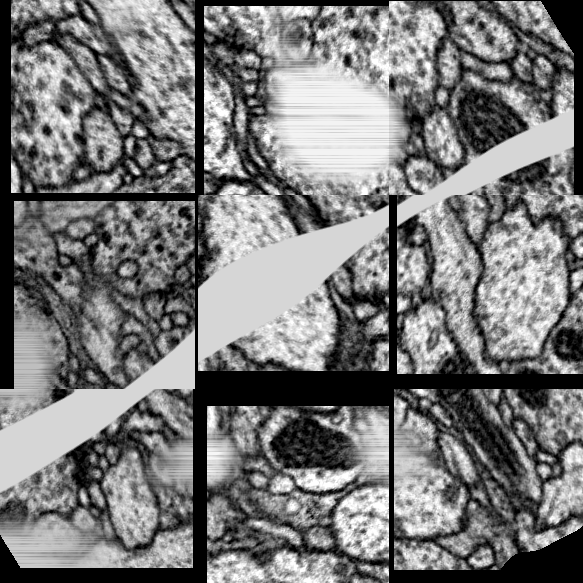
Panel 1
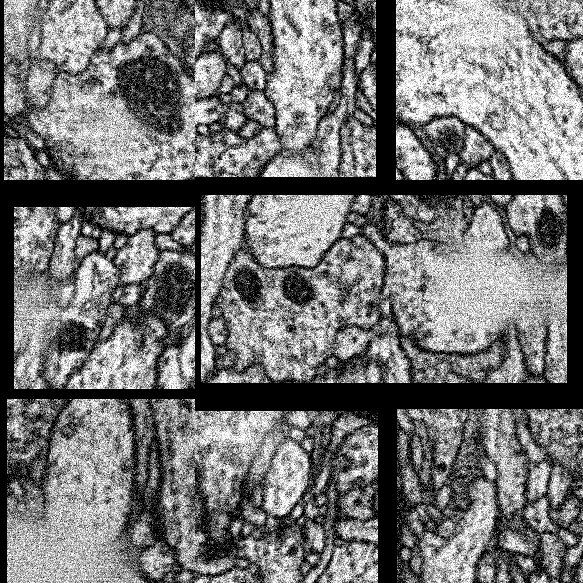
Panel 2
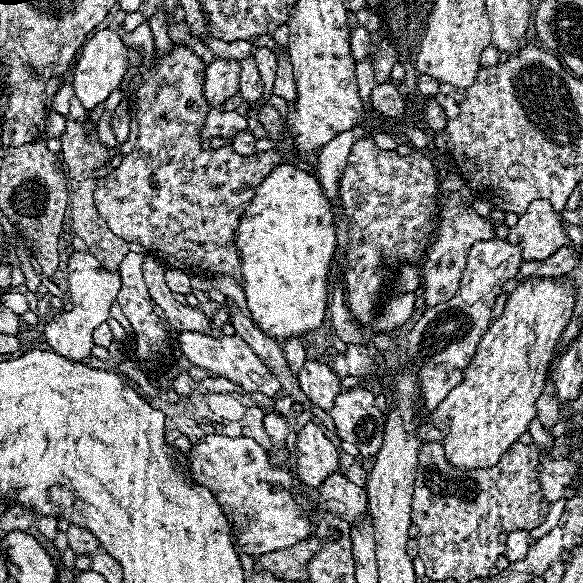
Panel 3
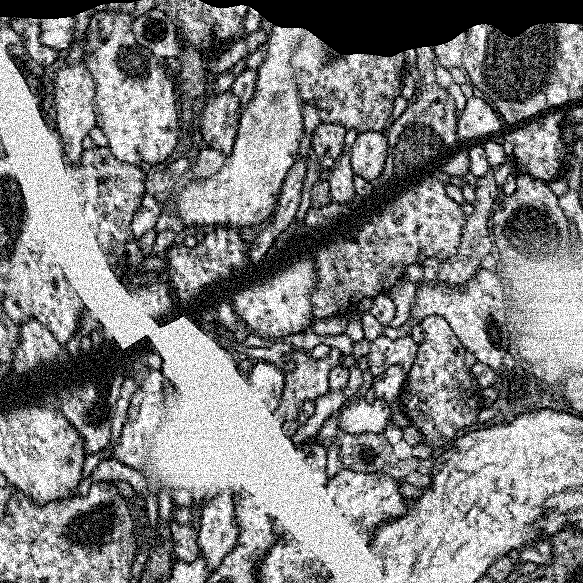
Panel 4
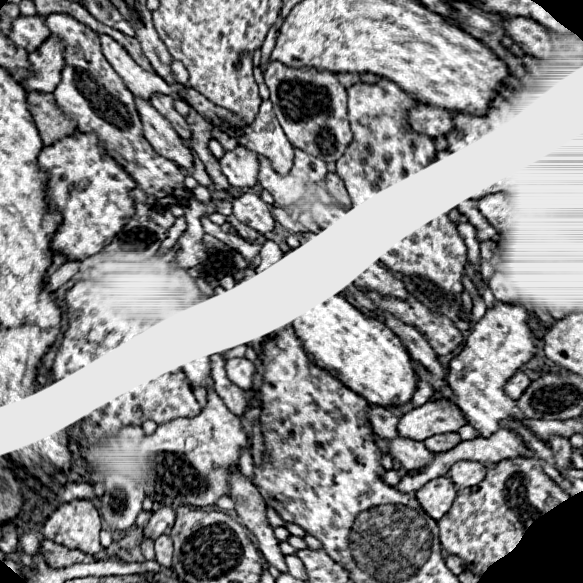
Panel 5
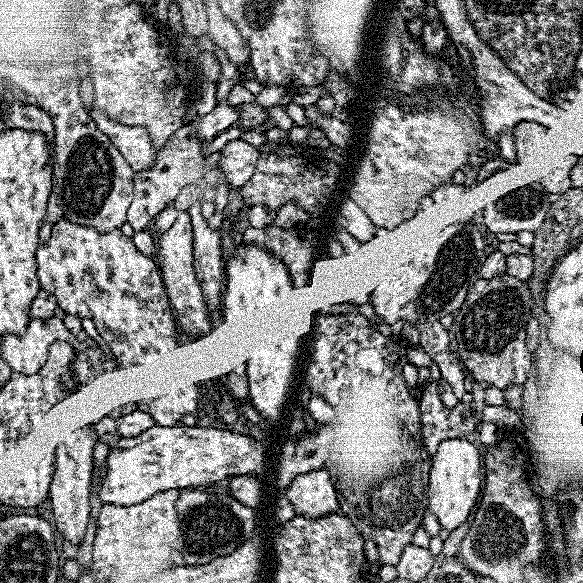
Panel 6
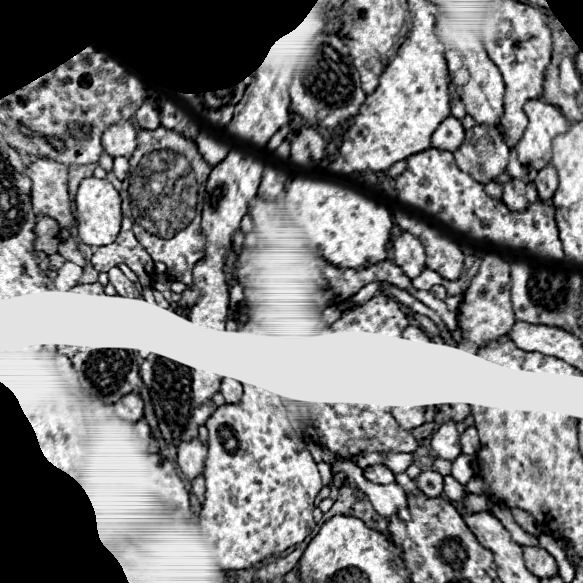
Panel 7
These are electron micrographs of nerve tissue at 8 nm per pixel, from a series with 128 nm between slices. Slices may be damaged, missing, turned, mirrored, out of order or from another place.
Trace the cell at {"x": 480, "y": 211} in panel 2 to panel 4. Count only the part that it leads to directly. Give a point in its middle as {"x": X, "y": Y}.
{"x": 217, "y": 530}

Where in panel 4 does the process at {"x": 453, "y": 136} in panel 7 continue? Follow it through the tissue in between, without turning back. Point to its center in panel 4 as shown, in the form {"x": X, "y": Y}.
{"x": 150, "y": 209}

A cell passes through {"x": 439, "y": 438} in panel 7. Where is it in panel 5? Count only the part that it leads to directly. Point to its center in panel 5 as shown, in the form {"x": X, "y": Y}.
{"x": 240, "y": 168}

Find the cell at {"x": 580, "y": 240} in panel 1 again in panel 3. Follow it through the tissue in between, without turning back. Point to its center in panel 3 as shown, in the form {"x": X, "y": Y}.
{"x": 549, "y": 412}

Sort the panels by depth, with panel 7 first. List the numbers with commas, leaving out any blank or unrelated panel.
7, 6, 5, 4, 3, 2, 1

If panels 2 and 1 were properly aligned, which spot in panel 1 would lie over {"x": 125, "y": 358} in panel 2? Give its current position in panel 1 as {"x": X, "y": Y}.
{"x": 533, "y": 213}

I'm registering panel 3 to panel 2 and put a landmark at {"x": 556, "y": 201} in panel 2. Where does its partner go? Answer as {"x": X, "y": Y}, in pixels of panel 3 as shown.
{"x": 379, "y": 412}

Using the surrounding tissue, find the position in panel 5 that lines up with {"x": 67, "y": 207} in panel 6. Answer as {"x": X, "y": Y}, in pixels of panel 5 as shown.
{"x": 334, "y": 88}

